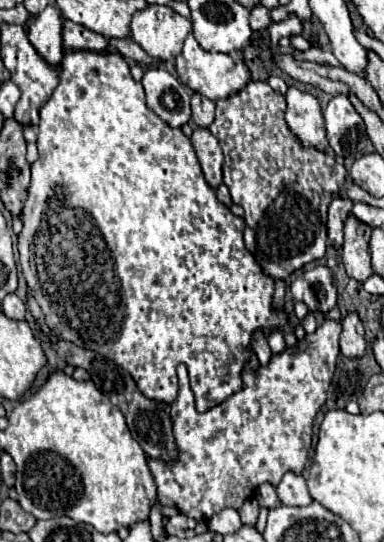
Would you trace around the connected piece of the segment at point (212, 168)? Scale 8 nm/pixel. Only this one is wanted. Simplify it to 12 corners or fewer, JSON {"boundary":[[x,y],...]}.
{"boundary":[[195,129],[191,143],[207,183],[223,183],[223,153],[209,129]]}

